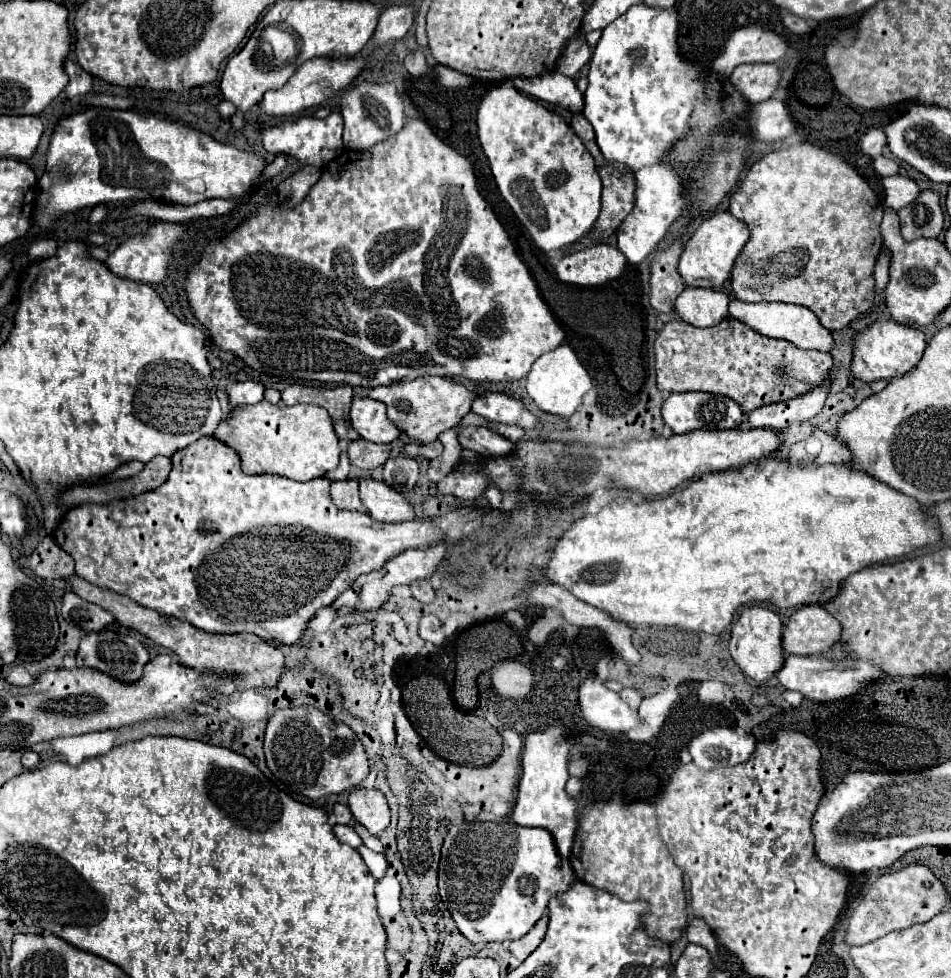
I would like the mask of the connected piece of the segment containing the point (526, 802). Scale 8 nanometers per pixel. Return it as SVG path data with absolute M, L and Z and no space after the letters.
M551 725L545 731L533 731L525 737L521 767L523 775L519 781L517 803L513 807L511 819L521 827L541 827L553 835L555 847L559 847L559 855L563 859L569 857L575 829L577 829L577 801L573 801L565 793L565 783L569 779L569 747L571 739L567 737L567 729L563 725Z

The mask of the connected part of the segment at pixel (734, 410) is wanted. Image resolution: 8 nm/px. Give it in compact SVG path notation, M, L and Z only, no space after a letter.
M705 392L671 393L661 407L661 417L673 433L687 433L693 429L737 429L743 421L743 409L729 397Z

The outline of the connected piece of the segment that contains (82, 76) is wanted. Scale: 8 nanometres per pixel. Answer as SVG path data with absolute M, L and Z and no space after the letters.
M65 59L63 69L65 69L65 73L69 75L69 83L67 83L67 87L65 87L67 97L85 95L85 93L89 93L89 91L93 89L93 79L91 79L89 73L83 71L75 61Z

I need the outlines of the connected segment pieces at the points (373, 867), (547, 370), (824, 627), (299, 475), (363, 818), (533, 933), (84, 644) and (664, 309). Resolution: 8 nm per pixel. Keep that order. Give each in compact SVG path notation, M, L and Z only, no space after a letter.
M363 845L357 847L357 851L359 851L361 859L365 861L365 865L369 867L369 871L373 873L373 877L375 877L375 879L381 879L381 877L385 875L385 869L387 869L387 861L385 861L385 857L383 857L381 853L375 853L375 851L363 847Z
M559 345L557 349L541 355L535 363L531 373L527 375L527 393L533 397L535 405L551 415L559 415L559 417L571 417L577 407L581 405L583 395L593 387L591 377L587 373L587 369L579 363L575 351L569 345Z
M805 605L797 609L783 629L785 653L817 655L827 653L841 641L841 623L821 605Z
M267 401L243 405L237 407L229 419L219 423L213 437L239 453L243 473L247 475L271 473L293 481L311 481L339 465L339 439L329 413L319 405L287 407Z
M353 789L349 793L349 809L371 835L377 835L389 825L391 813L383 793L377 789Z
M543 915L543 919L525 937L521 937L517 941L511 941L511 953L519 961L525 961L539 947L539 943L545 937L545 931L547 931L547 921L549 921L549 915Z
M101 631L101 633L89 633L87 637L83 637L79 651L77 651L77 665L79 667L89 667L95 671L101 671L117 681L123 683L137 683L137 679L141 679L143 675L143 667L149 661L149 651L131 635L121 635L115 631Z
M683 237L673 239L673 243L651 259L649 277L649 301L659 313L671 313L677 295L685 289L681 275L677 273L677 259L683 251Z

